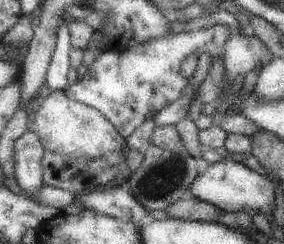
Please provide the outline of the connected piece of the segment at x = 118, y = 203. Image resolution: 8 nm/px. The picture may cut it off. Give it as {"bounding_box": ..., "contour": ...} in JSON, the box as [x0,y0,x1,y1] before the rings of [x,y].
{"bounding_box":[76,186,149,226],"contour":[[[121,186],[96,189],[86,195],[76,196],[76,203],[80,203],[85,209],[100,211],[104,215],[132,221],[142,226],[149,220],[148,211],[136,201],[130,191]]]}

